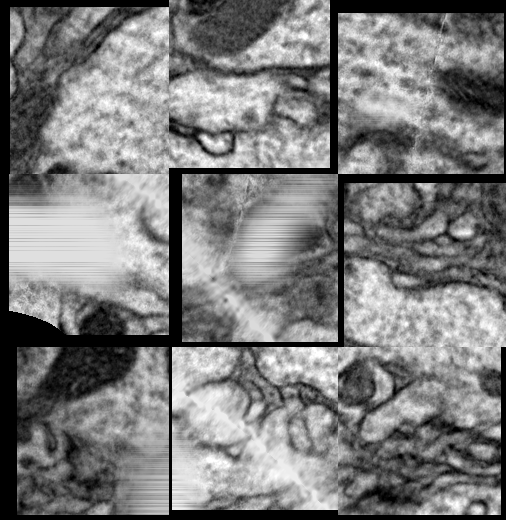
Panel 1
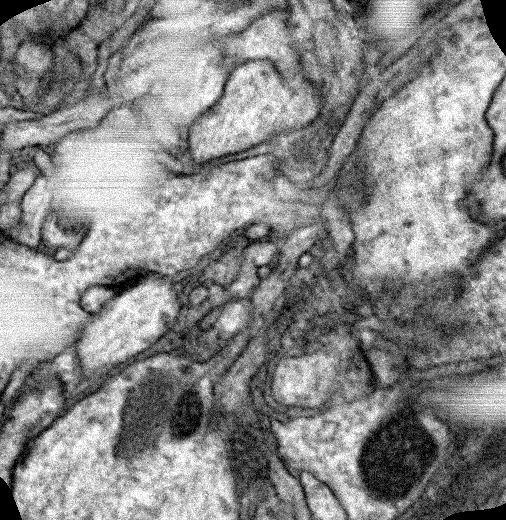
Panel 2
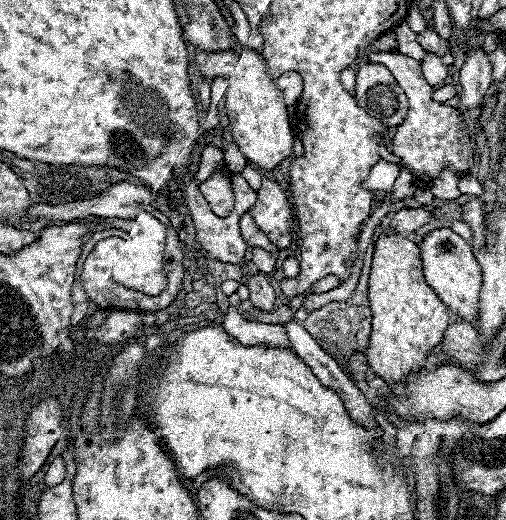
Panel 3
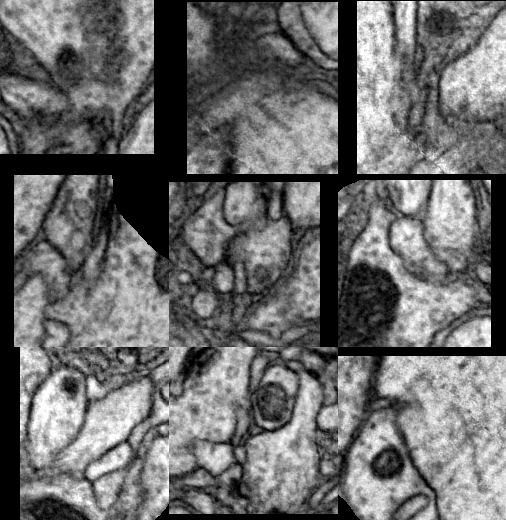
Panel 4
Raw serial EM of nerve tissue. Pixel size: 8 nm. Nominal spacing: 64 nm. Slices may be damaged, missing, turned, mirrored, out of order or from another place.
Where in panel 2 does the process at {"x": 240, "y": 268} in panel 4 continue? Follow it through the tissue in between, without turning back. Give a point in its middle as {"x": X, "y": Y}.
{"x": 248, "y": 280}

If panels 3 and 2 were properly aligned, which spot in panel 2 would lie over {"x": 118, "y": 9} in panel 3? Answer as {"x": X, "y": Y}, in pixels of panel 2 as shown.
{"x": 63, "y": 484}

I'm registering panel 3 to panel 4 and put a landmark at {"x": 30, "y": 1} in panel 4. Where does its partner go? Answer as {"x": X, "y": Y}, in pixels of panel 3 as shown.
{"x": 54, "y": 125}

